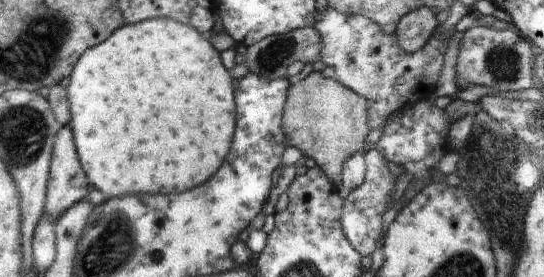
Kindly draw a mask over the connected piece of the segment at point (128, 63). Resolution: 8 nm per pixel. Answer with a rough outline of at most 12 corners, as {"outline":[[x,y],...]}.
{"outline":[[163,18],[85,50],[66,88],[105,198],[221,166],[235,80]]}

